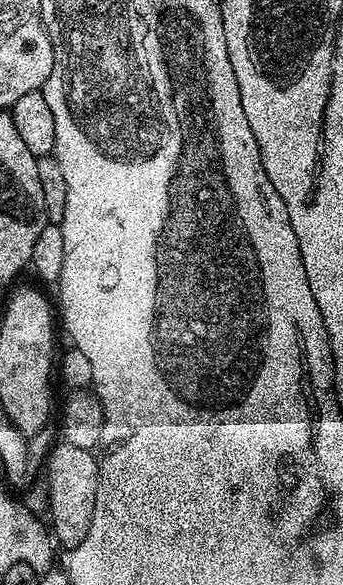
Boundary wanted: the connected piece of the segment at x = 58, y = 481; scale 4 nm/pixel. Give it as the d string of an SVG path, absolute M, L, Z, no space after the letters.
M60 441L47 458L47 481L51 507L49 530L60 547L70 548L81 544L93 524L93 504L97 504L97 484L99 483L99 460L92 451L77 448L73 444Z

